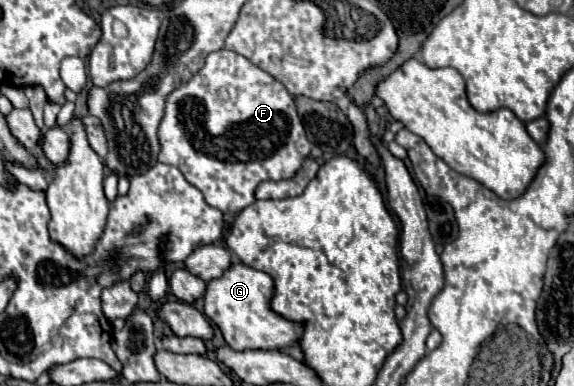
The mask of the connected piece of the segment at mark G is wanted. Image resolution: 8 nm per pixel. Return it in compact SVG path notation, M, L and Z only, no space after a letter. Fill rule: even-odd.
M232 262L228 270L208 282L204 294L204 314L220 328L226 344L234 350L276 350L296 344L302 336L302 324L284 320L270 310L274 282L266 272L254 270L242 262Z

